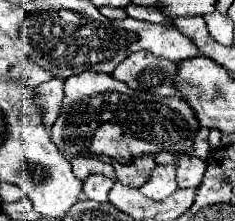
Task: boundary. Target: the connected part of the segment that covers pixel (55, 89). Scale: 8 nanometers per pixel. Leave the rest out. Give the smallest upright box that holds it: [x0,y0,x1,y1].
[35,78,63,134]

